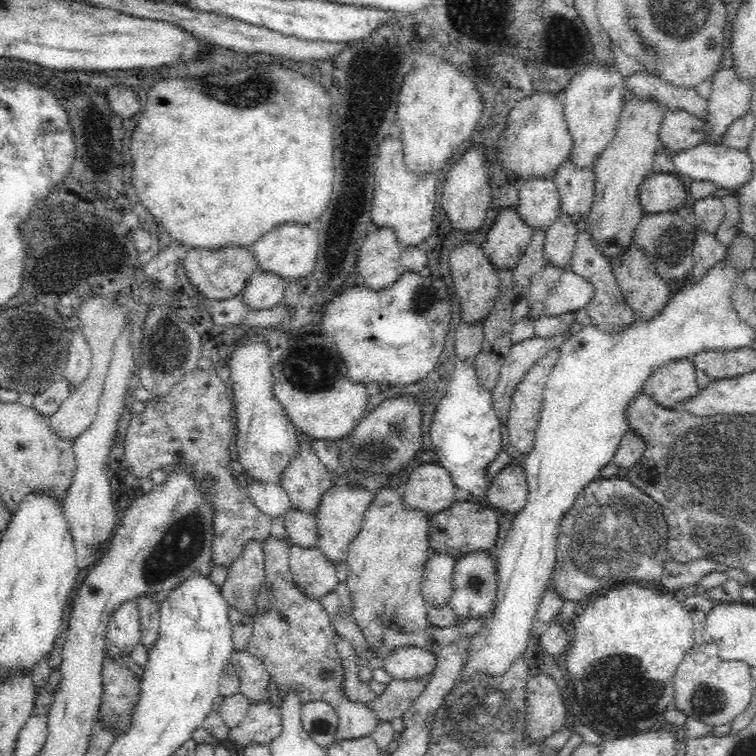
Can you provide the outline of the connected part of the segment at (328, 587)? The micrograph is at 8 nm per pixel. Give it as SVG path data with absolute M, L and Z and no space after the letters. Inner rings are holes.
M295 544L290 547L289 566L296 585L311 598L321 599L335 590L339 582L336 565L332 565L316 546L304 548Z

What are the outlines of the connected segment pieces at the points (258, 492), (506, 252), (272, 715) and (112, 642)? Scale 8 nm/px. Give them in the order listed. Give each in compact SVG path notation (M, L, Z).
M247 478L247 493L258 507L270 518L282 516L290 508L291 500L288 493L277 484L261 484L257 480Z
M508 205L497 211L492 227L486 232L486 240L481 243L487 260L495 268L514 268L529 246L534 229L519 216L516 206Z
M266 699L249 705L245 720L229 730L228 738L242 747L248 741L270 744L282 729L281 708Z
M137 600L118 606L110 616L105 630L107 656L120 661L120 655L130 654L132 648L141 640L141 613Z

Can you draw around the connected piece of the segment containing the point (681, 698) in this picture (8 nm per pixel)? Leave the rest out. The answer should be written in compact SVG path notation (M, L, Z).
M708 639L687 653L678 666L674 676L676 710L704 726L718 727L729 724L750 704L754 680L749 673L749 667L747 662L720 659L719 647Z

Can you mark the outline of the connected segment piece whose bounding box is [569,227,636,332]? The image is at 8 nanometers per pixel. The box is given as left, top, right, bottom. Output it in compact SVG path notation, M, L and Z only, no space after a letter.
M587 228L579 230L576 236L576 243L572 258L569 260L569 267L578 276L586 277L590 284L594 285L594 298L584 307L591 317L591 322L595 328L602 329L602 332L622 332L626 330L633 320L636 319L634 311L630 305L626 304L626 299L622 294L622 289L618 286L618 279L615 277L612 262L598 252L598 247L592 243L592 237L588 235Z

